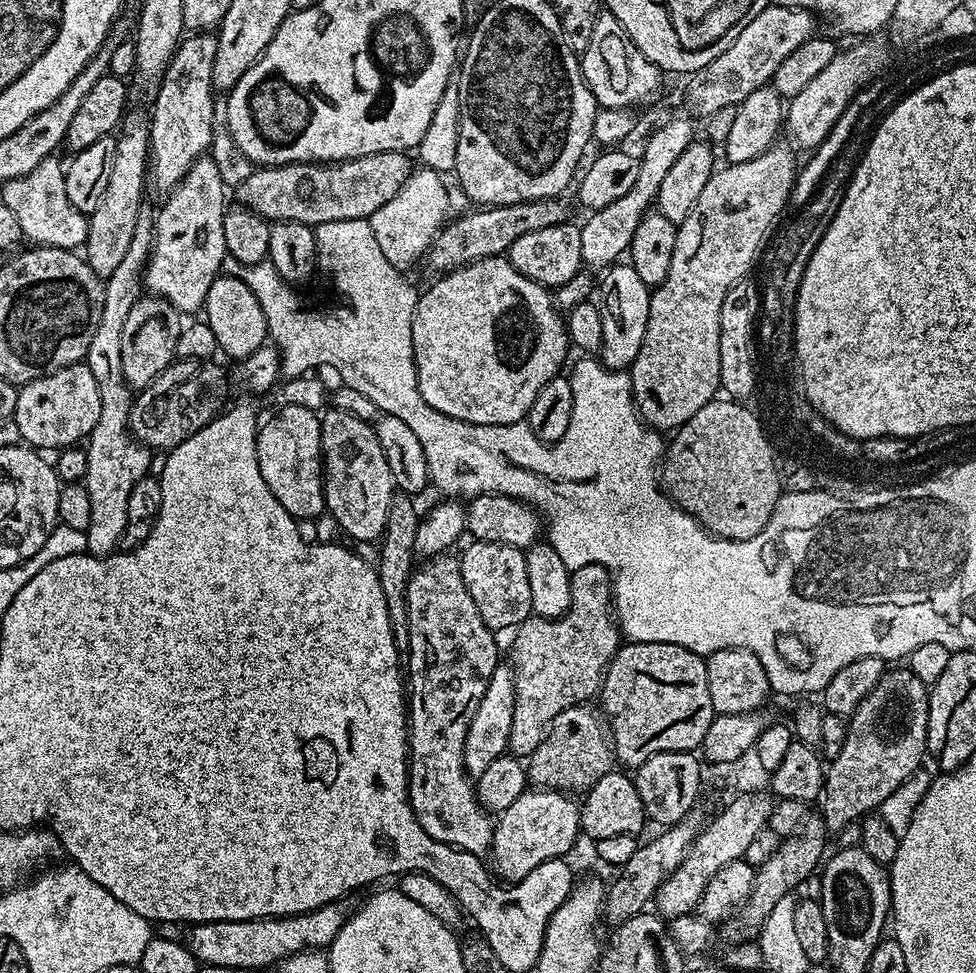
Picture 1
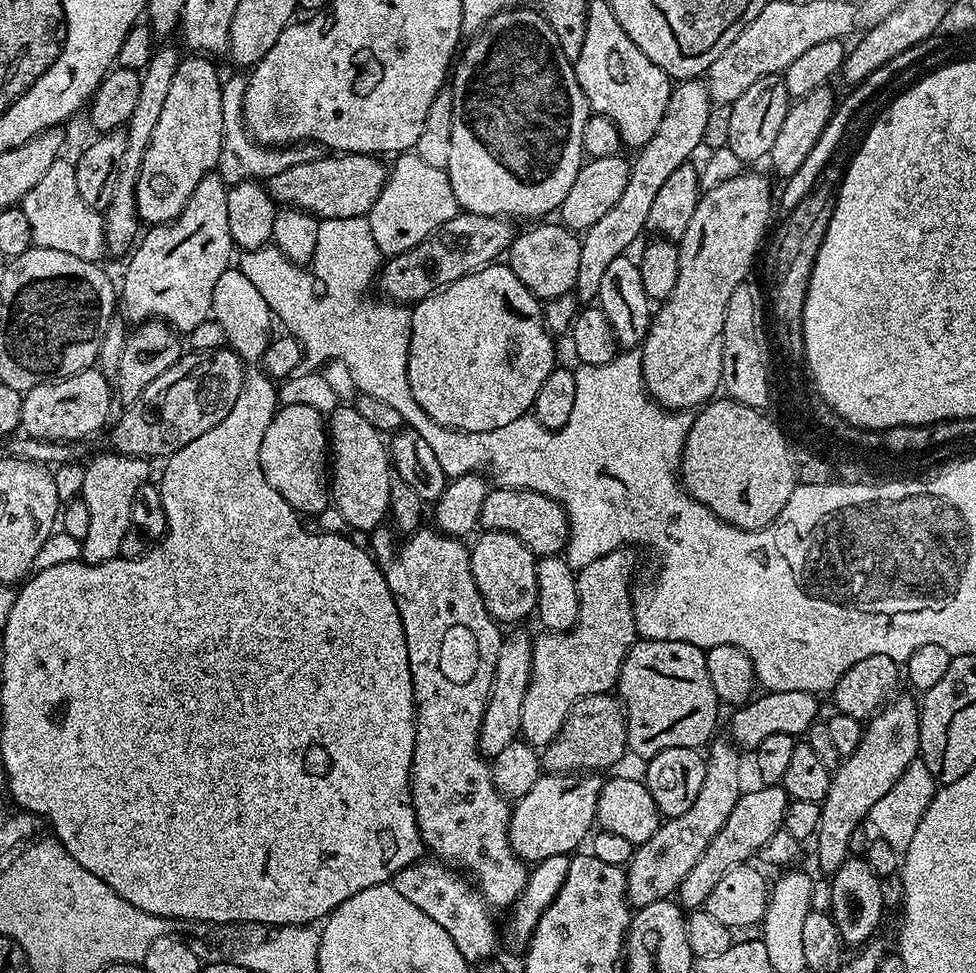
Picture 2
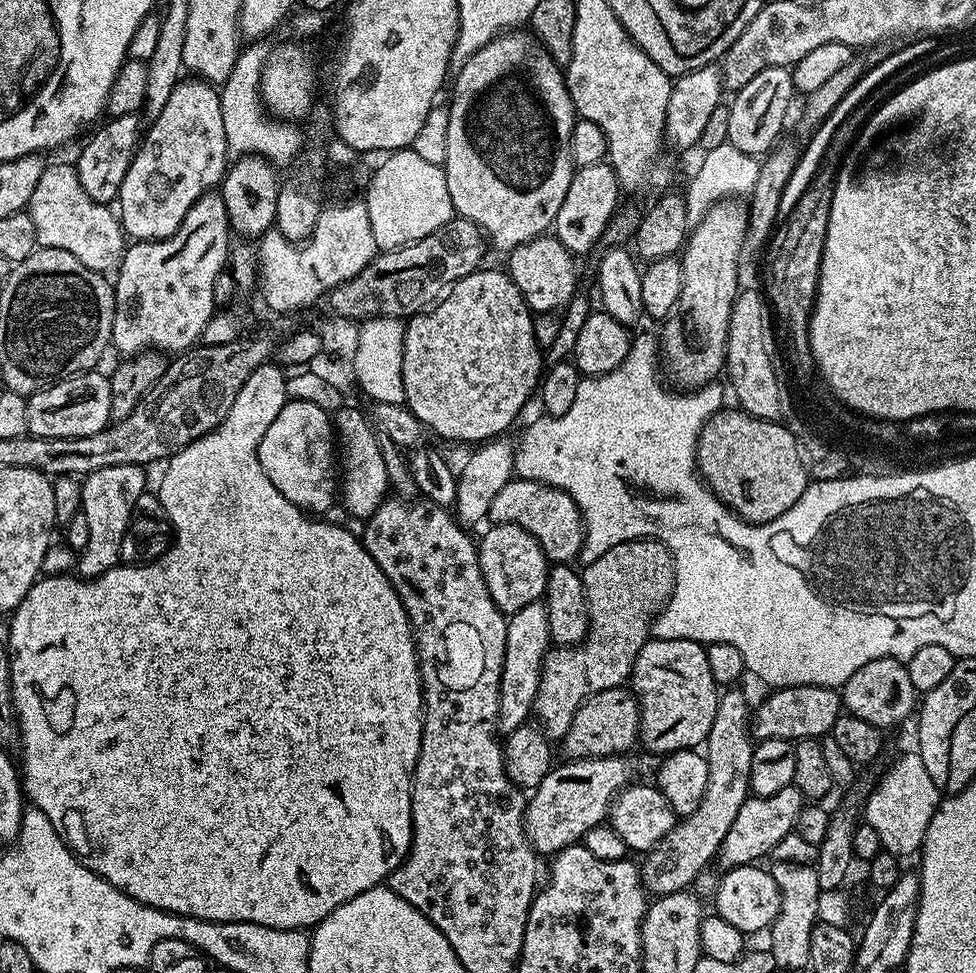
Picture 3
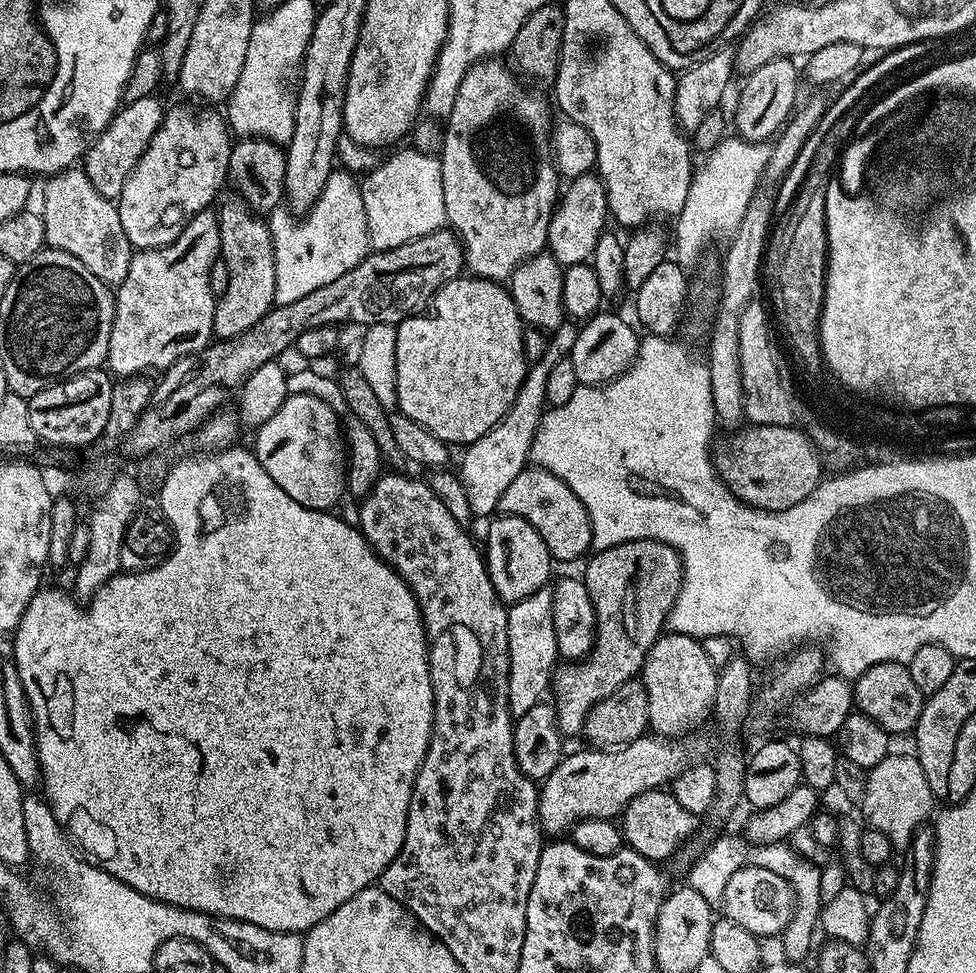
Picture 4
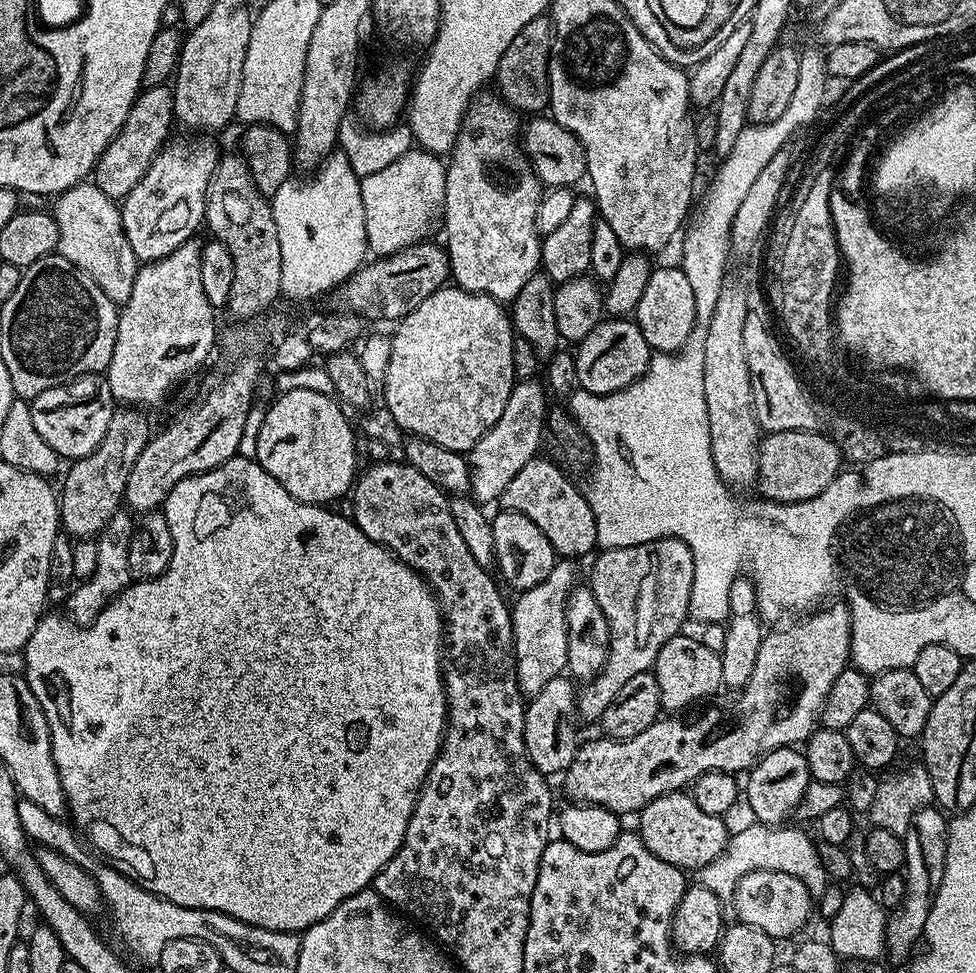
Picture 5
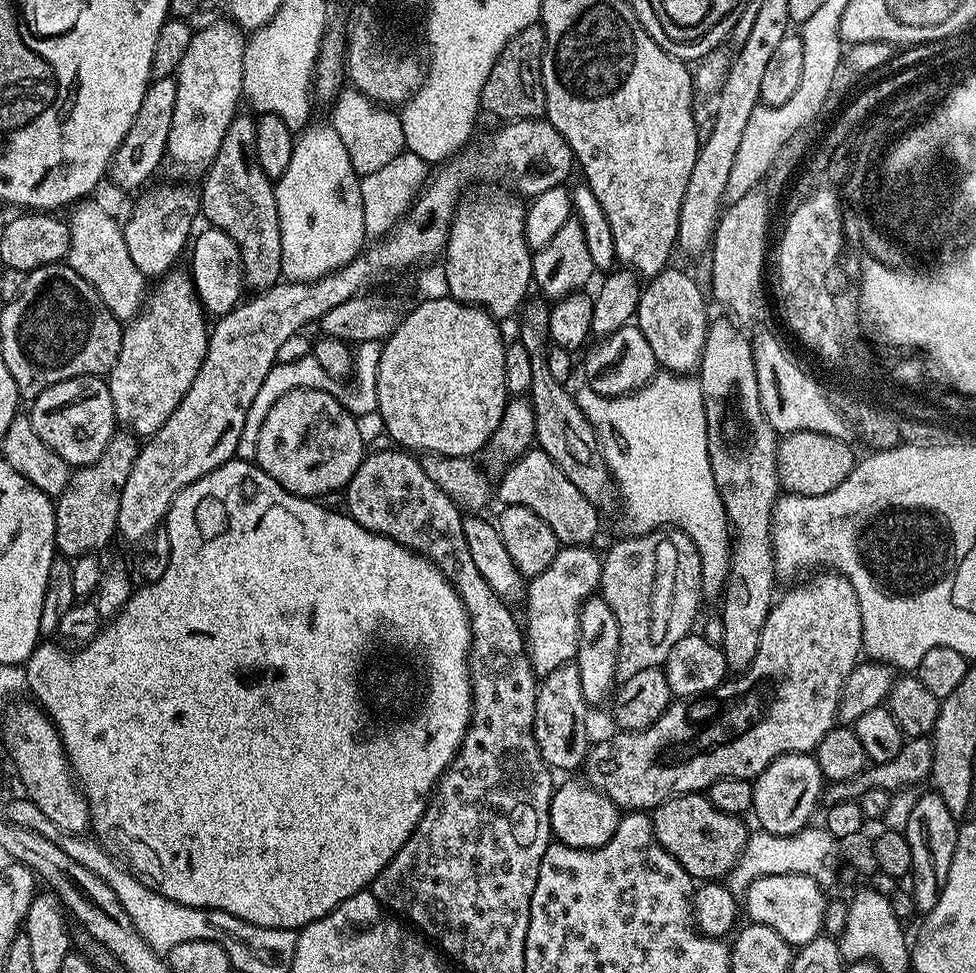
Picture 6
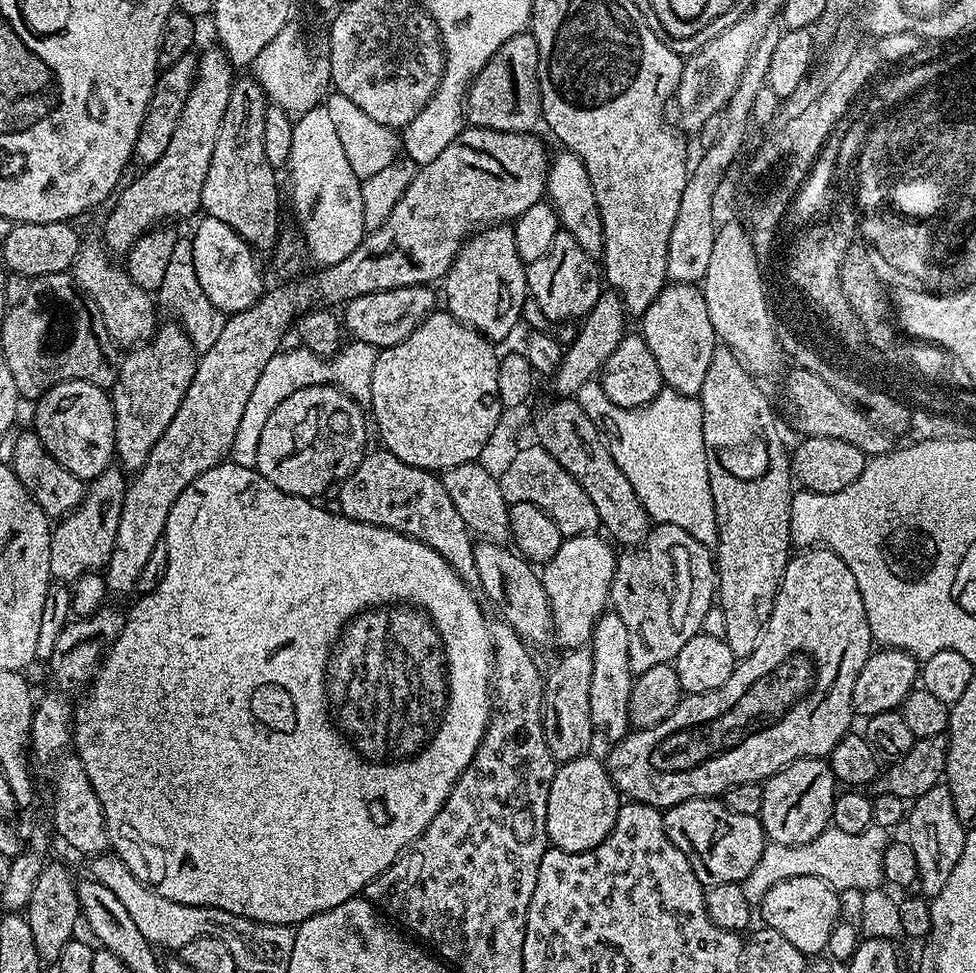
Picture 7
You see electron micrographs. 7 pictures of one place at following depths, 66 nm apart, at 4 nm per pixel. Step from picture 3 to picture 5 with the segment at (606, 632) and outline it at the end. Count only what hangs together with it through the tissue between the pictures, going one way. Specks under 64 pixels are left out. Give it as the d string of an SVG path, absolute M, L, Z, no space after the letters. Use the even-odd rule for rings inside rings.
M672 536L638 546L605 548L596 558L592 564L590 587L606 614L612 637L602 670L576 694L579 719L592 722L599 721L614 698L618 698L618 690L622 690L634 674L647 672L655 665L670 635L668 620L676 627L673 629L683 629L680 627L689 619L690 590L694 586L694 558L690 546Z

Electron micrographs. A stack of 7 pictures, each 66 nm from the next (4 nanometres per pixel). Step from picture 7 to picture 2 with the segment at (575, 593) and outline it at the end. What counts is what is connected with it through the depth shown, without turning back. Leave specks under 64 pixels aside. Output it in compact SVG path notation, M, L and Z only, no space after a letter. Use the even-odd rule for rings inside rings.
M512 630L512 632L503 637L500 641L500 649L498 650L498 666L494 670L494 682L492 689L488 695L488 705L482 714L482 726L480 727L480 753L486 758L491 758L502 754L502 750L506 750L506 746L510 746L510 742L514 742L521 735L520 723L522 722L522 698L526 698L526 690L530 682L530 674L532 673L532 641L533 633L516 632L520 630Z

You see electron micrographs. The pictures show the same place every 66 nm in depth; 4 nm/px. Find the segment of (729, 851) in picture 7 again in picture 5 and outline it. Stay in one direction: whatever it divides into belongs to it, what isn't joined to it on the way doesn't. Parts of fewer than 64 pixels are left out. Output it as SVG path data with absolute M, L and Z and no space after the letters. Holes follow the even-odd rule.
M684 790L654 798L654 802L640 809L638 819L638 834L646 850L658 854L662 862L670 862L675 868L699 870L728 848L730 830L724 825L725 821L714 814L706 814L706 810L701 810L698 802Z

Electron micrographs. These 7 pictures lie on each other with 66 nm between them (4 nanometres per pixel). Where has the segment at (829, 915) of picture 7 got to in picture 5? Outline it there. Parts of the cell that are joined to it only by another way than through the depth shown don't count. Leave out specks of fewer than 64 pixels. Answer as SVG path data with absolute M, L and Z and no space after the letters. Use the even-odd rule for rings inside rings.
M764 868L755 869L738 882L730 904L736 907L735 919L739 923L758 926L758 930L766 930L766 934L774 938L802 931L808 915L814 912L814 897L808 893L806 886L802 886L802 882L798 882L798 878Z

